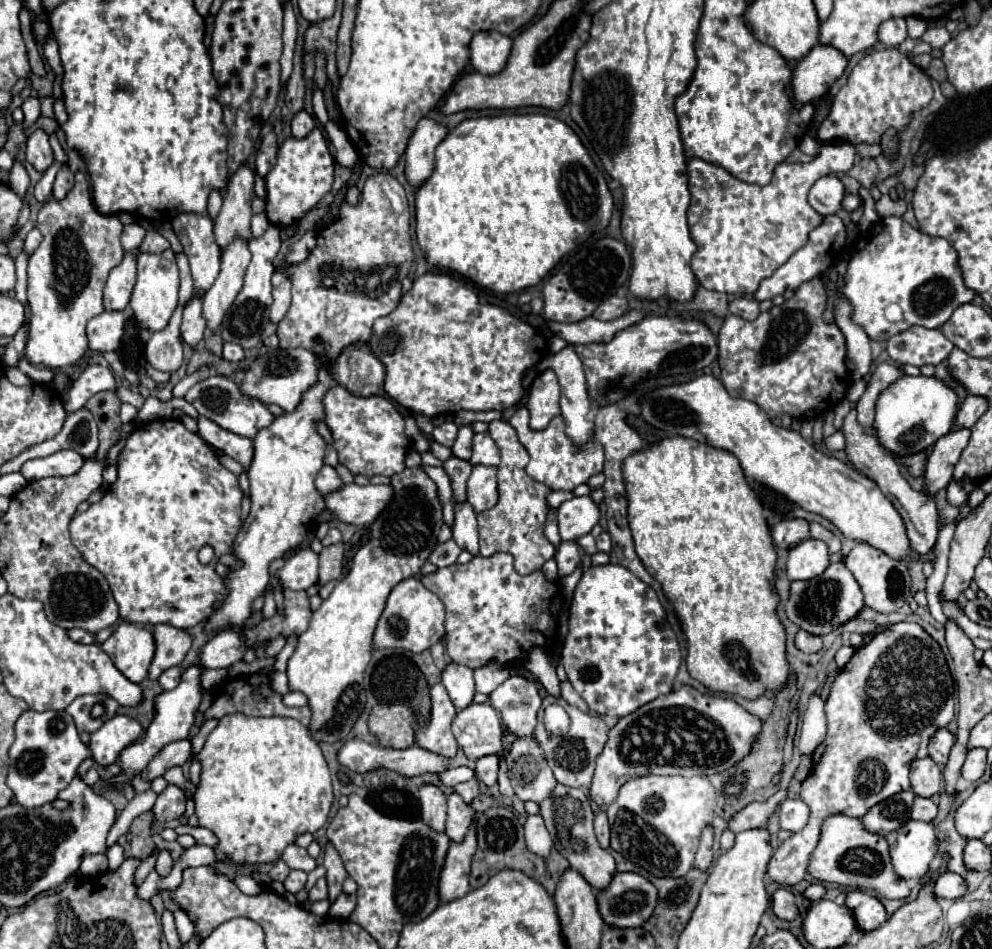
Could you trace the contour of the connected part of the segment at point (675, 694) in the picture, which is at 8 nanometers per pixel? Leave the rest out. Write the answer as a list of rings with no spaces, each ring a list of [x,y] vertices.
[[[682,685],[622,717],[610,729],[610,739],[596,761],[590,797],[598,805],[612,803],[620,787],[638,775],[710,777],[724,773],[750,753],[760,731],[762,721],[736,701],[702,695],[694,687]]]

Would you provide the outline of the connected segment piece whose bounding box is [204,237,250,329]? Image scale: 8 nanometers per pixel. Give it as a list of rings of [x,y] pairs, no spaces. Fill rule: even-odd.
[[[236,237],[226,249],[222,249],[222,269],[214,285],[204,293],[204,317],[210,329],[216,329],[230,309],[232,301],[242,289],[242,275],[250,263],[248,241]]]

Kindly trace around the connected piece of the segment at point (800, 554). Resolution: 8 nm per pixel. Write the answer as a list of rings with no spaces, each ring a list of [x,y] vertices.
[[[806,539],[790,549],[786,573],[788,579],[812,579],[820,575],[830,563],[828,545],[818,539]]]

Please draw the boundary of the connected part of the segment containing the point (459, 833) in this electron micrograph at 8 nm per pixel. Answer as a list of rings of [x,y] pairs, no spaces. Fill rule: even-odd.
[[[454,791],[448,797],[448,819],[446,819],[446,835],[452,841],[462,841],[466,829],[470,827],[474,817],[474,809],[462,801],[462,797]]]

